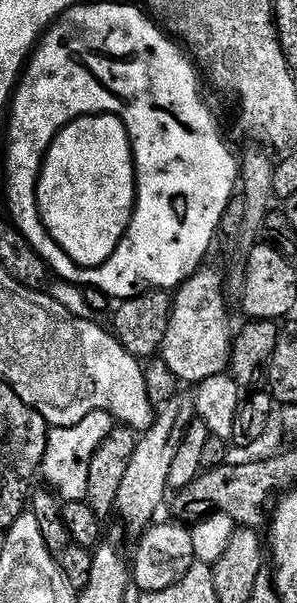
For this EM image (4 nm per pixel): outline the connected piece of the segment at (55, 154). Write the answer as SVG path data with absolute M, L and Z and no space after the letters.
M78 120L55 136L41 165L37 206L49 235L81 267L99 267L115 252L132 220L137 200L133 141L122 137L121 154L105 154L109 142L101 120Z

